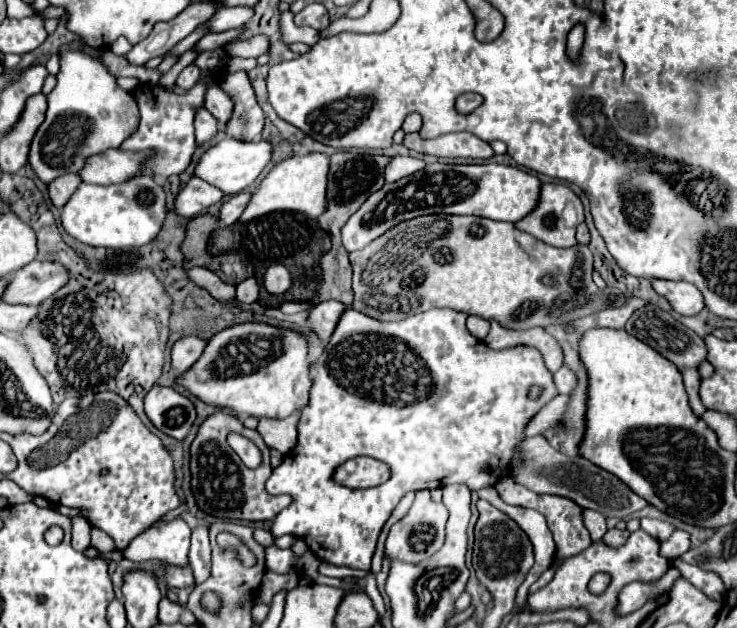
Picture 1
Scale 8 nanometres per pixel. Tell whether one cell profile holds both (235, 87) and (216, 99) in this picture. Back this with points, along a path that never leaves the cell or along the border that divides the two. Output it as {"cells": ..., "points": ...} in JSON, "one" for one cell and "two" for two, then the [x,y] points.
{"cells":"two","points":[[220,84],[220,87],[233,99],[234,102],[233,115],[225,129]]}

